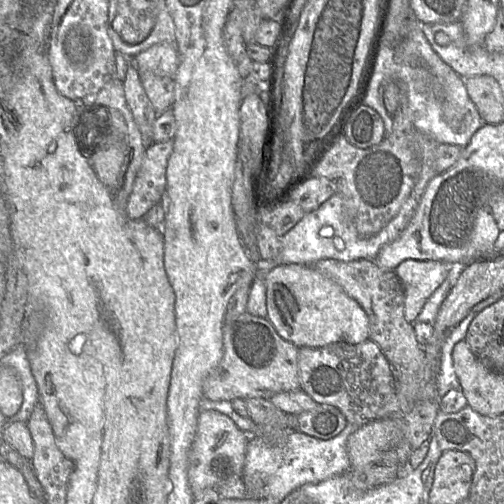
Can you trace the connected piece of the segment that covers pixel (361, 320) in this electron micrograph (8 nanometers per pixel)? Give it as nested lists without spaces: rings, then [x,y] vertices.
[[[279,265],[267,274],[265,285],[268,320],[282,338],[297,348],[318,348],[336,342],[359,344],[369,339],[369,319],[363,308],[312,265]]]

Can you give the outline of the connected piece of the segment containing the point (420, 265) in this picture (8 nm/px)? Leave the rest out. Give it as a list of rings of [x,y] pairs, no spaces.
[[[406,259],[394,270],[400,279],[405,293],[405,318],[412,323],[417,320],[422,307],[452,271],[452,264],[435,260]]]

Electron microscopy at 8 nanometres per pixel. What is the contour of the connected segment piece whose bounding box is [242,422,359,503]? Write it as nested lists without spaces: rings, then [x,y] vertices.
[[[348,422],[341,433],[328,440],[294,431],[290,432],[286,442],[279,446],[269,443],[261,436],[250,437],[242,475],[247,493],[250,497],[269,497],[280,503],[305,484],[319,483],[346,473],[350,469],[347,441],[358,428],[359,426]]]

